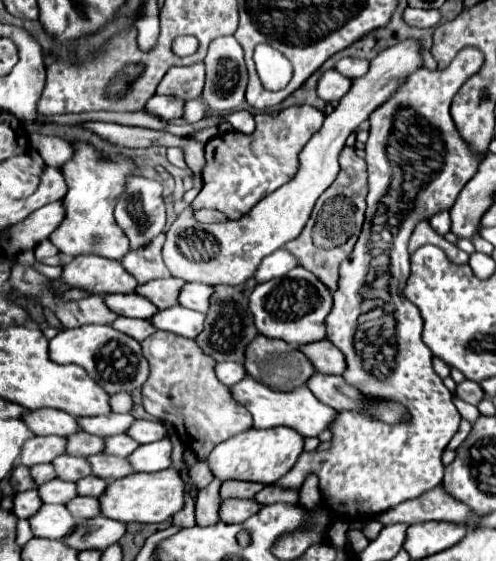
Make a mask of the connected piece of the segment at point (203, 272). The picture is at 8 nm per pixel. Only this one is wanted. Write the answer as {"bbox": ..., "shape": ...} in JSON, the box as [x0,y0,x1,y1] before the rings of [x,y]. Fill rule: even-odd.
{"bbox":[162,40,422,286],"shape":[[[404,40],[396,46],[386,48],[374,60],[370,60],[370,70],[364,76],[352,80],[348,94],[340,100],[334,112],[326,116],[322,128],[310,138],[310,142],[300,152],[300,166],[294,178],[288,184],[274,190],[272,194],[268,194],[266,198],[262,198],[262,202],[258,202],[246,216],[228,222],[202,224],[192,218],[194,210],[186,208],[168,228],[166,242],[162,248],[164,264],[170,270],[170,274],[180,280],[194,280],[208,286],[236,286],[252,278],[254,270],[258,268],[264,256],[280,250],[286,242],[294,240],[302,232],[318,196],[334,182],[340,170],[338,156],[344,148],[346,138],[352,132],[356,132],[356,128],[364,120],[368,120],[368,116],[394,94],[394,88],[398,88],[398,84],[422,64],[420,48],[422,46],[416,40]]]}

